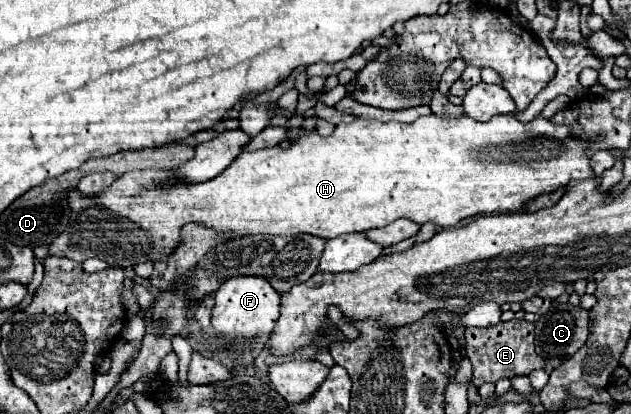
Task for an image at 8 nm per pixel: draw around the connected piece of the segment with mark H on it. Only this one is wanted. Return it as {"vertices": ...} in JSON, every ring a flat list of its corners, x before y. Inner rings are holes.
{"vertices":[[509,113,509,115,497,115,491,117,489,121,481,123,481,121,473,121,469,115,461,115,461,117,437,117,437,115,429,115,429,117,421,117,413,123,399,123,399,121,389,121,389,123,381,123,381,121,351,121,351,123,339,123,335,127,335,131,329,137,321,137,315,131,313,133,301,133,297,139,291,141,289,149,279,149,279,147,271,147,271,149,257,149,257,151,243,151,221,175,217,175,215,179,209,179,205,183,193,183,193,185,185,185,185,183,173,183,173,177,169,171,163,169,145,169,145,171,129,171,125,175,121,175,119,179,113,181,113,185,109,189,105,189,99,195,93,197,85,197,79,195,77,191,69,193,69,207,71,207,71,219,69,225,65,227,65,231,51,243,51,251,49,255,59,255,59,257,69,257,73,261,83,263,89,257,99,257,105,263,109,263,111,267,133,267,139,261,151,259,151,261,159,261,165,259,169,253,173,253,173,249,179,243,179,231,185,223,203,223,207,227,213,227,217,231,223,233,237,233,237,235,257,235,257,233,269,233,269,235,299,235,299,233,311,233,315,237,321,239,333,239,339,237,343,233,355,233,355,231,365,231,365,229,373,229,373,227,385,227,387,223,393,223,397,219,409,219,417,225,423,223,435,223,439,227,455,227,461,219,473,217,473,215,491,215,491,213,511,213,511,211,523,211,527,203,531,203,535,197,543,195,543,193,551,193,557,191,559,187,567,187,571,181,581,181,581,179,597,179,597,175,593,173,589,161,589,153,593,153,593,149,589,147,587,139,575,137,571,133,569,127,565,125,557,125,551,119,545,119,543,115,533,117,533,121,517,121,517,113],[127,219,131,221,131,225,141,227,143,231,135,231,127,229]]}

